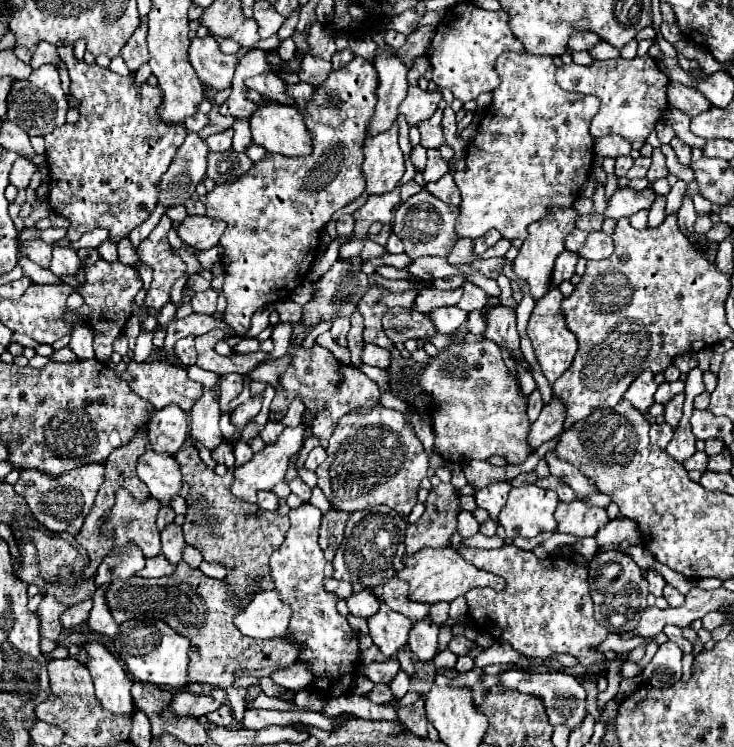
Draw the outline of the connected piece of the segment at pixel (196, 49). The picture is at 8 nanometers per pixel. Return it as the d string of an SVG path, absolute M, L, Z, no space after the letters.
M211 36L193 38L189 46L191 64L199 76L199 80L215 90L225 90L231 86L237 60L248 53L248 48L241 48L235 56L223 54L217 40Z

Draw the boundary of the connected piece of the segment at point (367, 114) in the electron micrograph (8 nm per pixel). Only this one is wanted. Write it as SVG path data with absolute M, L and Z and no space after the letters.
M353 58L347 66L333 70L323 84L319 84L305 106L305 126L311 134L313 152L301 158L289 158L281 154L267 154L263 160L255 162L249 172L229 184L217 184L207 192L207 216L213 220L223 220L227 230L223 232L219 246L223 248L223 268L225 284L223 294L227 298L225 322L243 334L251 326L251 316L265 304L285 300L297 288L297 284L307 276L319 246L319 236L331 216L361 196L365 192L363 164L363 142L367 136L367 124L375 110L375 68L365 58Z

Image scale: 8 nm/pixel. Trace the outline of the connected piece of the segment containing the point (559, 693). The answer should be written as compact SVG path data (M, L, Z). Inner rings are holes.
M527 670L527 676L513 676L515 672L503 672L499 678L503 682L503 686L507 688L513 688L513 690L519 690L523 694L531 694L531 696L537 696L543 700L543 706L547 710L547 718L551 722L551 726L557 726L557 724L565 724L569 730L575 730L587 716L587 708L585 708L585 690L583 686L569 674L563 674L563 672L547 672L547 674L539 674L539 672L529 672Z

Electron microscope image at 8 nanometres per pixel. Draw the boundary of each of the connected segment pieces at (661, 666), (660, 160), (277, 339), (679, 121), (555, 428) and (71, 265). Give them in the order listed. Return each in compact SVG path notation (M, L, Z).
M675 642L661 644L653 660L643 670L643 680L655 688L669 688L677 684L683 676L681 656L683 652L679 650L679 646L675 646Z
M659 148L653 150L651 160L653 160L653 164L651 164L649 172L647 172L647 180L649 180L649 182L655 182L657 178L665 178L665 176L669 174L669 170L667 170L667 166L665 166L665 156L663 156L663 152L661 152Z
M277 324L271 332L271 340L275 344L275 350L267 356L267 360L273 360L273 358L279 358L287 352L289 348L289 336L291 336L291 324Z
M674 108L667 112L664 118L671 123L676 136L685 144L689 145L691 148L703 148L705 146L706 139L698 137L690 131L690 118L686 114Z
M555 398L551 400L551 404L543 406L539 418L531 424L527 442L531 452L535 452L543 442L559 436L563 432L563 406L559 406L559 402L555 402Z
M55 246L53 248L53 260L51 260L51 266L49 270L55 274L55 276L63 276L63 274L71 274L75 276L75 272L83 268L79 256L75 250L71 248L63 248L63 246Z

